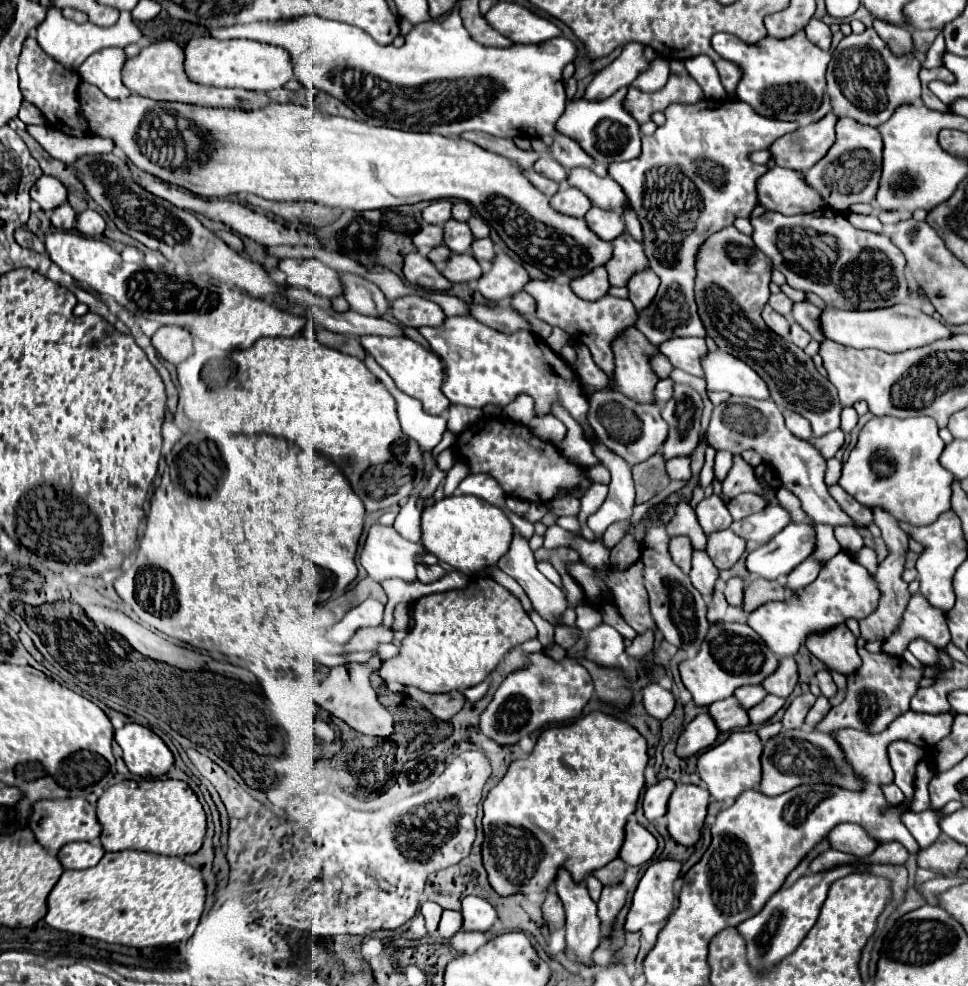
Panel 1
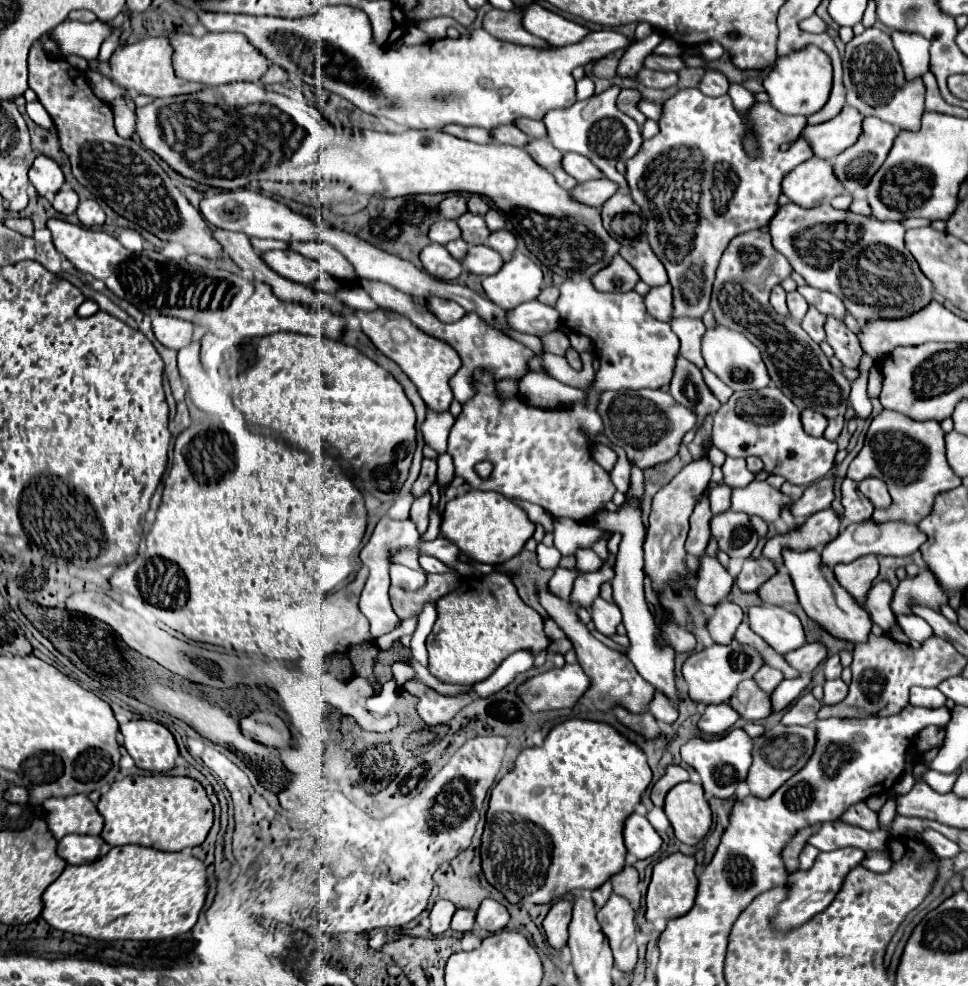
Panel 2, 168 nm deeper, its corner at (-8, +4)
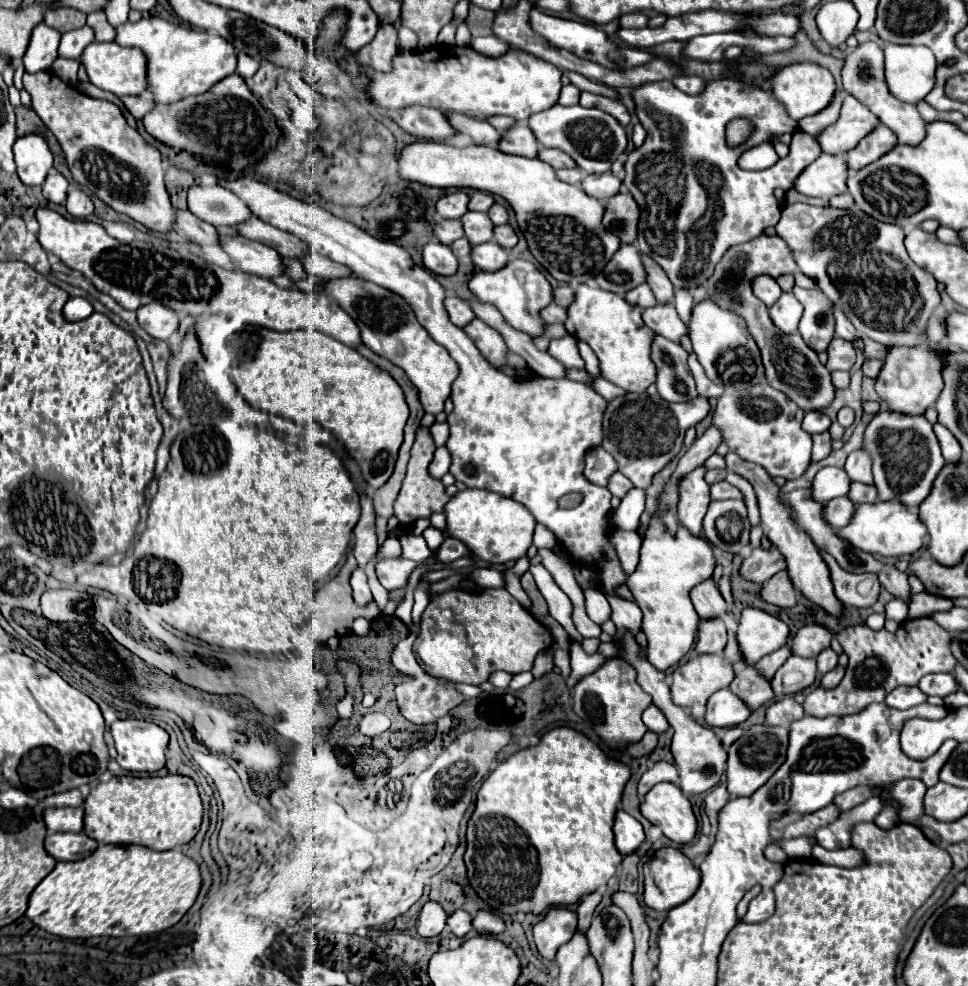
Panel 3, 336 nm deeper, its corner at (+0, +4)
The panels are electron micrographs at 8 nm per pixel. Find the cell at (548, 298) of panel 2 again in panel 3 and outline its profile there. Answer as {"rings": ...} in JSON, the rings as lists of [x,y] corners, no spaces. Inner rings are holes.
{"rings":[[[560,285],[554,289],[554,303],[558,303],[560,307],[568,307],[568,303],[572,303],[572,289],[568,285]]]}

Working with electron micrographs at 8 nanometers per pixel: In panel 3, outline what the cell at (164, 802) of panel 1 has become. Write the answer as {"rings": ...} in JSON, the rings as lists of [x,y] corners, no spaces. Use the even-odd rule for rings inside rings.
{"rings":[[[164,775],[164,777],[114,777],[108,783],[96,783],[84,803],[84,833],[98,843],[134,843],[154,851],[168,851],[176,845],[184,845],[194,839],[202,823],[202,801],[198,787],[190,777]]]}

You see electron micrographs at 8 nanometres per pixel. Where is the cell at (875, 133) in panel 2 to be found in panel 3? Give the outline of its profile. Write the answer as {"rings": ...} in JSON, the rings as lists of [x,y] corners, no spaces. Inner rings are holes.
{"rings":[[[878,125],[866,135],[866,139],[862,139],[854,149],[850,149],[846,153],[846,165],[850,171],[858,171],[858,169],[874,163],[876,159],[880,159],[896,143],[898,143],[896,135],[888,127]]]}

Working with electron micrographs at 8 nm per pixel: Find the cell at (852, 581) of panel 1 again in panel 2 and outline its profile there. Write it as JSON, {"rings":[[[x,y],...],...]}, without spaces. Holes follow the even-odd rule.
{"rings":[[[756,605],[748,609],[748,625],[758,633],[774,651],[786,655],[804,643],[800,619],[776,605]]]}

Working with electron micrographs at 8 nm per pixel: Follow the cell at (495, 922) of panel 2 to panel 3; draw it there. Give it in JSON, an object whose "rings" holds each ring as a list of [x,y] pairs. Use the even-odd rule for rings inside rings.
{"rings":[[[478,911],[472,925],[480,935],[500,935],[504,931],[502,917],[492,911]]]}

